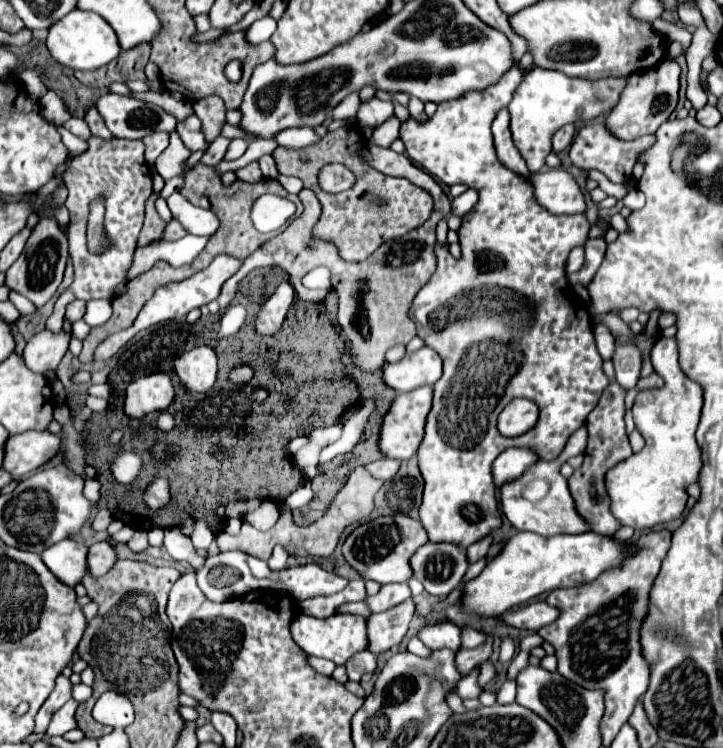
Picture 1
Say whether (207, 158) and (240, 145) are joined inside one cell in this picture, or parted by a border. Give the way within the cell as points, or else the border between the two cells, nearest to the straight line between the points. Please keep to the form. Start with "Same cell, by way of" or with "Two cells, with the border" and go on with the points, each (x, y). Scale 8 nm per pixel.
Two cells, with the border (224, 160), (224, 155), (226, 155), (226, 151), (228, 151), (228, 145), (230, 145), (230, 141), (232, 141), (232, 139)

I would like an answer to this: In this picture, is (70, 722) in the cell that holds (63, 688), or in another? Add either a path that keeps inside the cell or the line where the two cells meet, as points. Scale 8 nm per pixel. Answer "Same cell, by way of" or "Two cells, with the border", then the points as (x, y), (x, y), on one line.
Two cells, with the border (45, 733), (48, 730), (48, 727), (50, 726), (52, 717), (72, 698)

